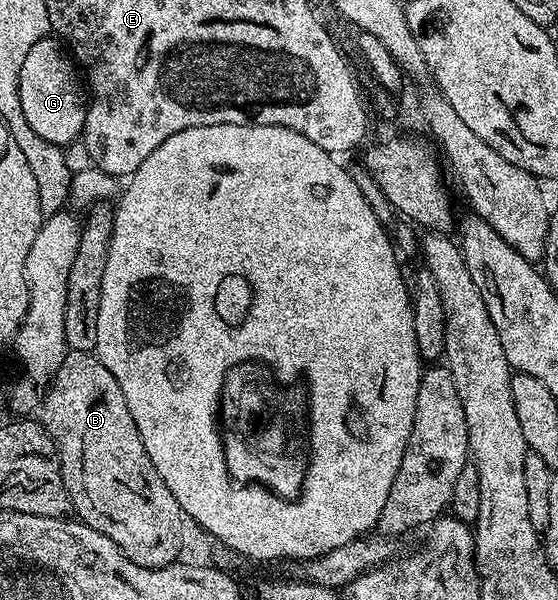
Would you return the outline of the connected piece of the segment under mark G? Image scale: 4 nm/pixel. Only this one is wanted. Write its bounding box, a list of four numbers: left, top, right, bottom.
[19,35,89,147]

